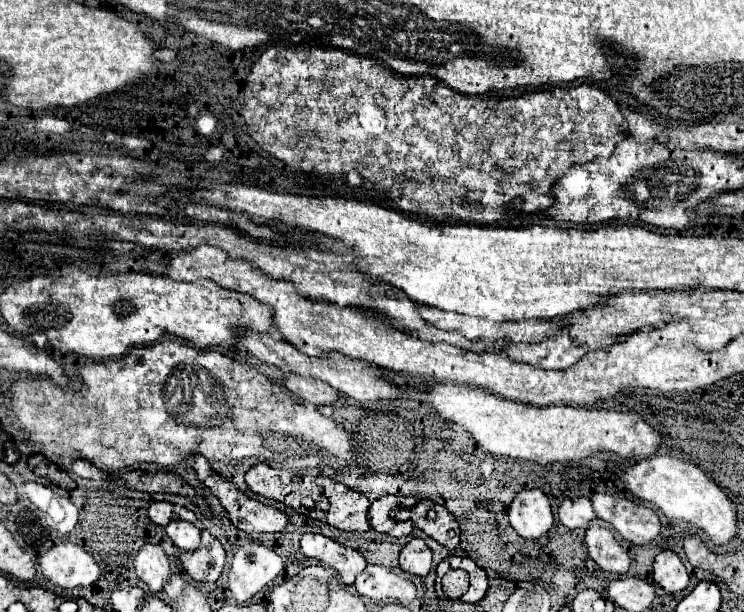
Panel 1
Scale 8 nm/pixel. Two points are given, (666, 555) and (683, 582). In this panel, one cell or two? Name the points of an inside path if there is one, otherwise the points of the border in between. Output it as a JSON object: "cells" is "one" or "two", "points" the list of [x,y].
{"cells":"one","points":[[680,581]]}

